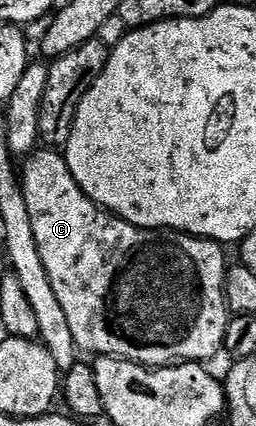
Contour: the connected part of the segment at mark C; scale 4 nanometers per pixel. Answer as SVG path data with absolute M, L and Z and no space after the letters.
M37 149L27 156L22 163L22 182L24 185L24 196L26 197L26 205L30 209L30 221L34 221L34 241L38 241L38 253L42 257L42 265L46 265L46 274L50 277L50 285L54 285L54 293L58 297L58 302L62 305L62 310L66 312L66 321L70 325L70 333L74 333L74 341L77 348L81 352L93 351L93 356L99 357L102 355L112 355L116 359L125 359L131 363L141 363L144 367L171 367L177 363L199 363L203 364L204 359L212 359L216 354L221 354L224 338L226 337L226 329L228 328L228 320L230 312L228 302L226 301L226 293L224 292L224 282L228 276L229 264L224 263L225 248L221 244L216 243L213 239L202 239L195 235L185 235L179 231L169 231L167 229L153 229L150 227L136 227L133 223L128 223L124 219L119 219L118 216L110 211L105 211L96 206L96 202L92 200L84 190L78 185L78 181L74 181L74 177L68 168L68 162L64 160L63 154L56 149Z

